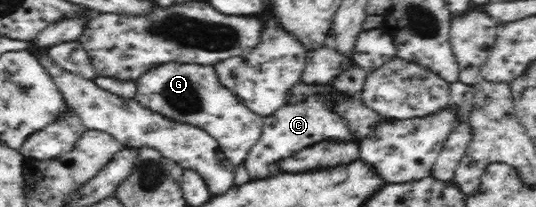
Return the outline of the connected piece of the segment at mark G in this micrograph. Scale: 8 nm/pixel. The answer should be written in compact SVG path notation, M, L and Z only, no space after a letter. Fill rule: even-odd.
M162 63L153 66L135 83L137 93L134 98L142 106L179 123L200 127L212 135L220 147L225 147L227 151L237 151L237 159L231 159L235 167L244 163L247 154L261 137L264 117L252 112L230 89L219 82L214 66L199 63ZM233 129L241 129L243 133L231 133Z

